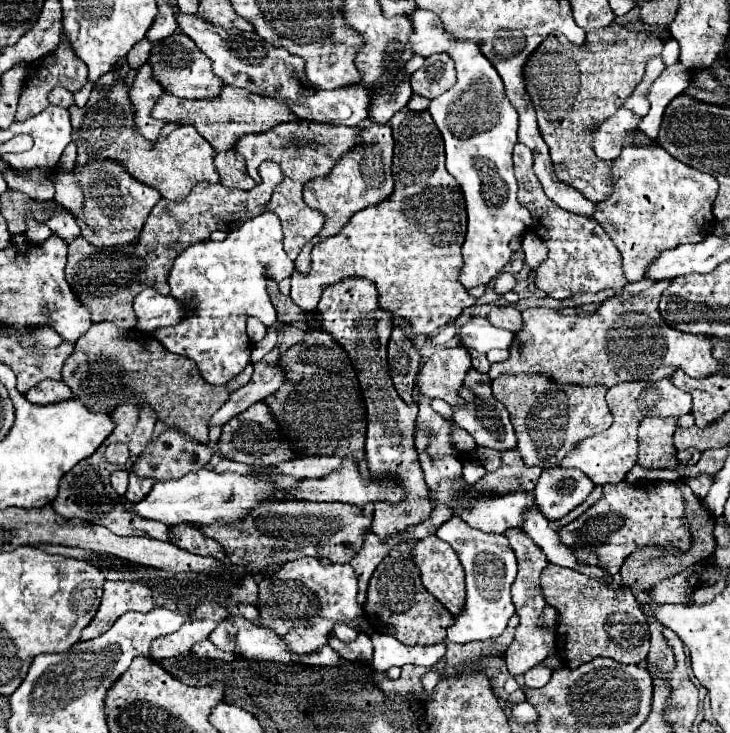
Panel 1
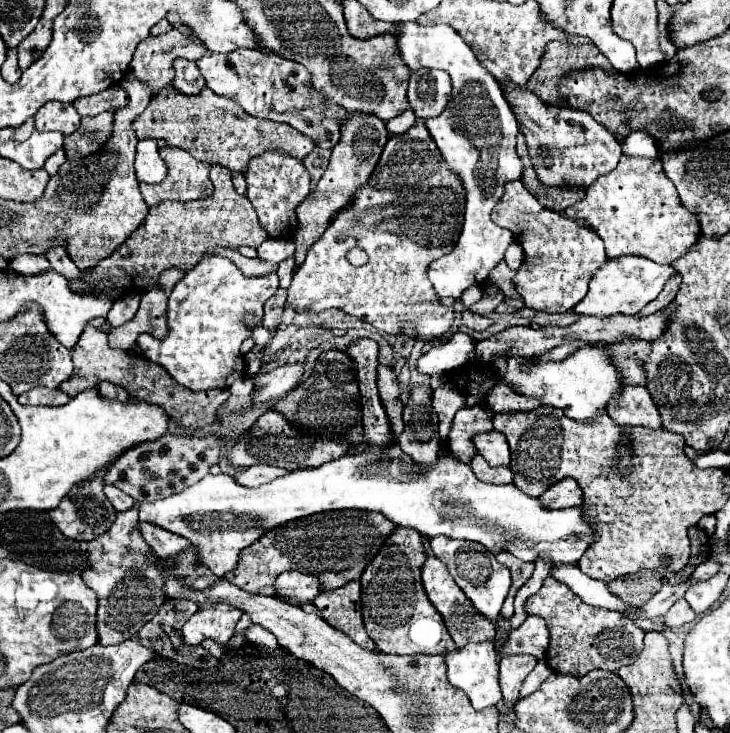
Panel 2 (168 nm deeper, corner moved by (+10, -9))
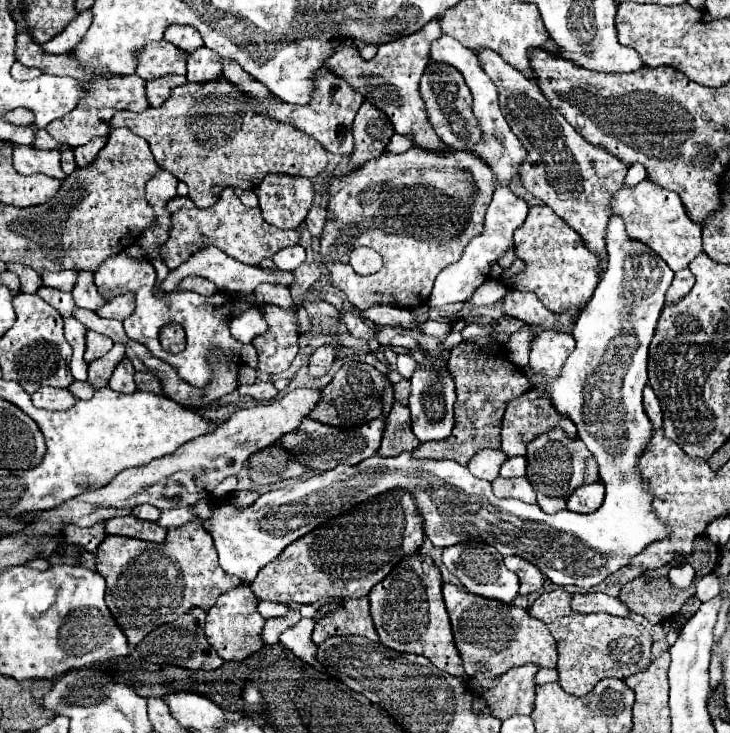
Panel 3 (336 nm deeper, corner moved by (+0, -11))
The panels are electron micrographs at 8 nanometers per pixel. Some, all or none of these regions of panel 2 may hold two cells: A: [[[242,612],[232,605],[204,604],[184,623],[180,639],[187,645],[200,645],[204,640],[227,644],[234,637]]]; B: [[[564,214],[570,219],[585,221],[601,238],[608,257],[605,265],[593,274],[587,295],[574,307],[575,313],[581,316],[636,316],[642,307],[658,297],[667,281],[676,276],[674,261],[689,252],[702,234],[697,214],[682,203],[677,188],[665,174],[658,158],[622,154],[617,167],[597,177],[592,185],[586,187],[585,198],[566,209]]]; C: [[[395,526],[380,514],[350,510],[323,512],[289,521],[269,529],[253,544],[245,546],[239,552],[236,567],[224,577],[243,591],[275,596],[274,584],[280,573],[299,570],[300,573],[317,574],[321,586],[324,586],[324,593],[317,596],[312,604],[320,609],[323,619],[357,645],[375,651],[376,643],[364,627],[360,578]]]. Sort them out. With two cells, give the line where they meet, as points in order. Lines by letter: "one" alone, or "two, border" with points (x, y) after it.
A: one
B: two, border (608, 259), (616, 259), (623, 255), (640, 255), (660, 263), (673, 264)
C: two, border (359, 580), (346, 580), (337, 588), (324, 590)

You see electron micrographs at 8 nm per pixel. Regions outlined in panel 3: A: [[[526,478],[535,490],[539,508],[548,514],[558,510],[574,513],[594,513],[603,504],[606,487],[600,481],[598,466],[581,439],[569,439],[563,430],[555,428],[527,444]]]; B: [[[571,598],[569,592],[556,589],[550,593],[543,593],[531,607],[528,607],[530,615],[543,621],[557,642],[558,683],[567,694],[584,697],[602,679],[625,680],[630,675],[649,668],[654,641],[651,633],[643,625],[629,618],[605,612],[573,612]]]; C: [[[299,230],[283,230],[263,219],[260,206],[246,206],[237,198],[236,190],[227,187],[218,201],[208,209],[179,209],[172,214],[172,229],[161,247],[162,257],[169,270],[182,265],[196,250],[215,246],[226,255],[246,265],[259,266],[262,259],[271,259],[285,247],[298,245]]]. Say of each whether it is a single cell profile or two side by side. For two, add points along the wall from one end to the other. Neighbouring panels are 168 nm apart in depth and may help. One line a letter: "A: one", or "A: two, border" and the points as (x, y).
A: two, border (599, 480), (580, 485), (566, 499), (566, 509)
B: one
C: one

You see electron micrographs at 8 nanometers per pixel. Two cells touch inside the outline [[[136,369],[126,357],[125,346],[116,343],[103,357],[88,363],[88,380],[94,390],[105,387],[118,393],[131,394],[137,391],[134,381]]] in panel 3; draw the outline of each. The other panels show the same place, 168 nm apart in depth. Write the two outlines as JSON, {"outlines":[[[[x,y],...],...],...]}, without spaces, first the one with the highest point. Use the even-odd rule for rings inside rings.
{"outlines":[[[[116,343],[103,357],[88,363],[88,380],[91,386],[94,387],[94,390],[108,387],[115,366],[121,363],[124,357],[126,357],[125,346]]],[[[124,357],[121,363],[118,363],[113,370],[113,376],[108,383],[109,388],[118,393],[134,393],[134,391],[137,391],[134,381],[135,373],[136,369],[133,367],[131,361],[127,357]]]]}

